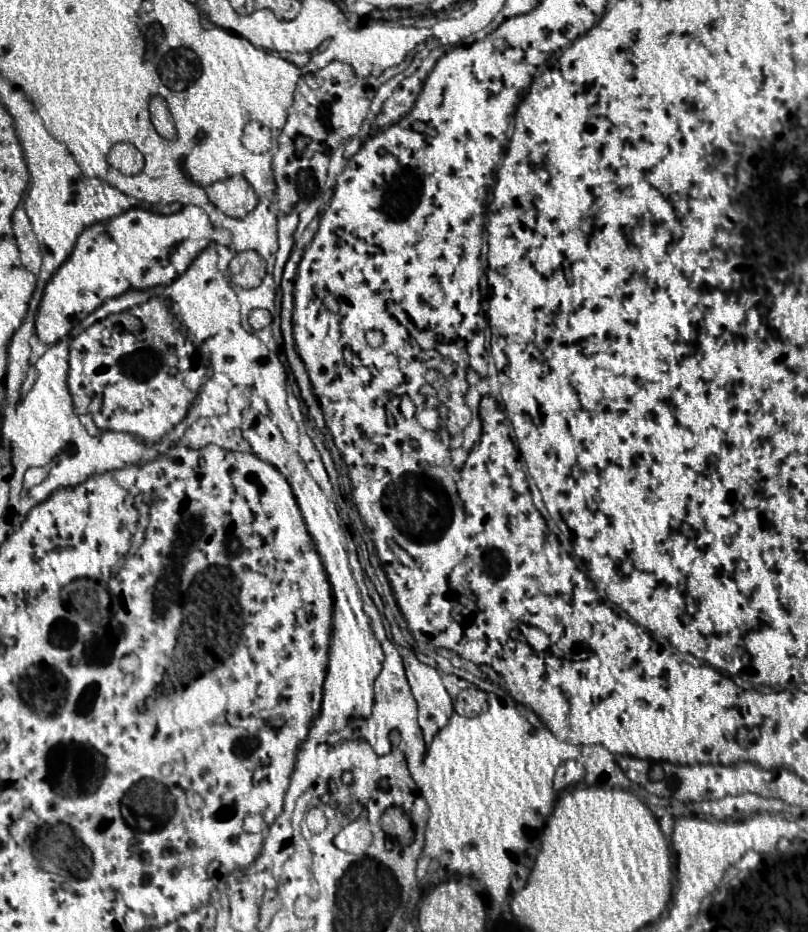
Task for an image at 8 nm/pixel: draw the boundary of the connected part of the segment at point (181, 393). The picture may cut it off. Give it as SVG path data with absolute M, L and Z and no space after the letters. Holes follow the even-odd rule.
M151 297L147 303L137 305L131 313L139 321L139 329L127 329L123 325L123 315L109 315L103 321L93 323L89 329L81 331L69 345L69 393L73 397L73 407L77 415L91 415L95 425L103 431L123 431L137 433L145 445L155 445L161 441L169 429L185 419L189 407L193 405L203 377L207 373L207 359L197 351L187 333L181 329L179 321L169 309L169 301L161 297ZM99 397L99 409L93 411L91 403Z

